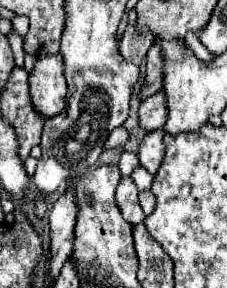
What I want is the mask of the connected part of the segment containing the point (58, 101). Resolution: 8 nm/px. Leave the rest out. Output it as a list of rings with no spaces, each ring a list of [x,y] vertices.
[[[61,55],[37,59],[33,71],[29,73],[29,91],[33,109],[43,119],[63,111],[67,105],[67,83],[63,77]]]

